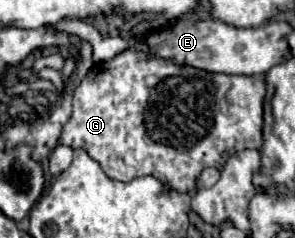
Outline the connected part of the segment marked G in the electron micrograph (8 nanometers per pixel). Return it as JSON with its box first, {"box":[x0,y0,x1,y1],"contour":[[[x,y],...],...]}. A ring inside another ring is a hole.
{"box":[61,49,263,193],"contour":[[[127,49],[111,61],[93,65],[87,77],[79,83],[73,93],[73,115],[61,133],[61,145],[85,149],[91,159],[99,161],[107,177],[115,181],[127,183],[135,177],[153,175],[159,181],[169,181],[179,193],[191,193],[201,169],[221,169],[237,151],[261,149],[263,97],[263,77],[207,73],[195,67],[179,67],[173,61],[151,59],[145,51]]]}

